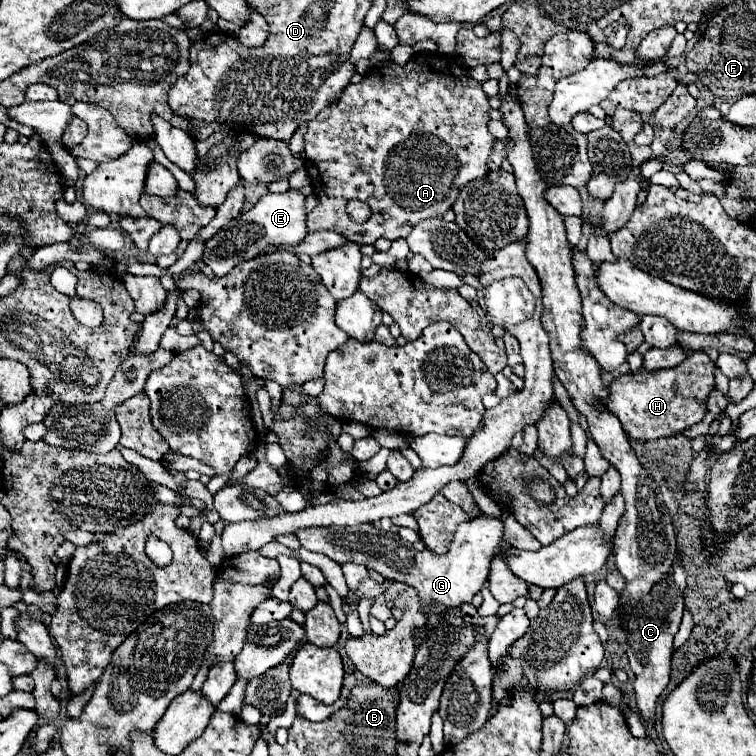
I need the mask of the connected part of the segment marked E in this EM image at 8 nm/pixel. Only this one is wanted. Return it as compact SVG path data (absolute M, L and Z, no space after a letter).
M287 190L285 194L267 194L251 210L243 212L223 230L219 230L211 240L207 240L203 262L215 272L215 276L225 276L239 262L255 258L267 246L297 244L307 234L307 212L305 196L301 190Z

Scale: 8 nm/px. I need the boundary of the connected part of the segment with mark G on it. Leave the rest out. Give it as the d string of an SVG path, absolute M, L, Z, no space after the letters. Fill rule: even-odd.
M483 514L481 518L463 522L455 538L451 542L451 550L443 556L437 556L431 550L417 552L409 542L401 540L399 534L385 532L381 528L375 528L371 524L359 524L359 526L331 526L331 528L311 528L311 530L299 530L295 534L303 548L321 552L329 556L331 560L343 564L343 562L355 562L363 564L369 570L379 572L383 578L401 580L417 590L423 614L429 618L429 614L445 614L449 610L461 608L463 604L469 604L475 594L479 594L481 586L487 580L489 564L493 556L497 554L497 548L501 548L503 542L503 522L499 518Z

